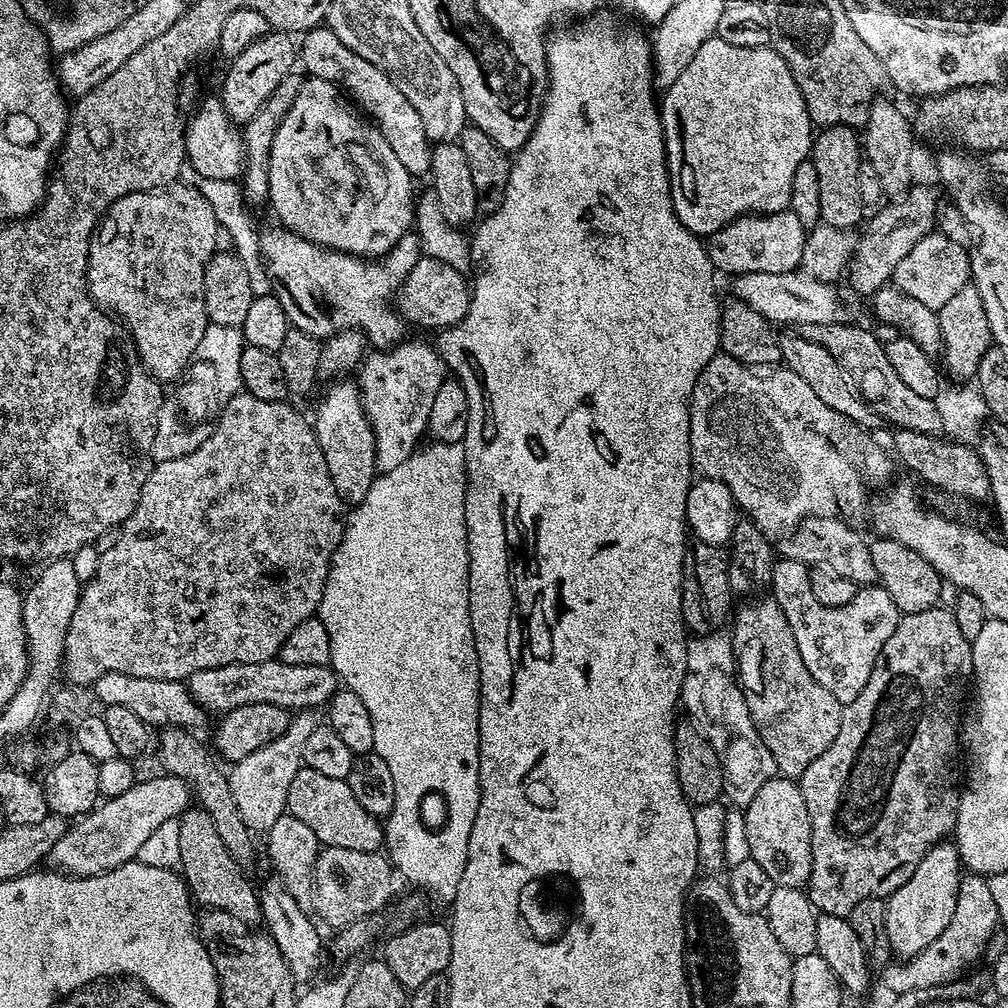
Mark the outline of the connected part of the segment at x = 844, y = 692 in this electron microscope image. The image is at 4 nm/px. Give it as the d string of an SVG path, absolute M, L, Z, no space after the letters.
M777 559L772 565L770 596L782 606L782 614L786 614L790 630L794 630L806 670L810 670L818 686L826 686L841 706L846 706L862 694L862 686L866 686L870 670L874 670L874 662L882 646L886 646L886 638L894 634L902 614L894 606L894 598L879 586L861 587L846 606L822 606L814 598L814 590L810 590L808 569L809 565L797 560Z

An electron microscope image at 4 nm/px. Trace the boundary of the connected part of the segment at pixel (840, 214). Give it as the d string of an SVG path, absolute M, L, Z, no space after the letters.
M846 124L820 128L815 133L812 142L810 163L818 174L821 221L830 226L855 229L857 227L855 224L859 225L866 216L866 213L864 214L866 205L862 198L862 186L860 185L862 140L857 129Z

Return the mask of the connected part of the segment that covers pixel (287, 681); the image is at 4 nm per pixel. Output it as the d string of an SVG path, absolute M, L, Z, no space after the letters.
M277 658L266 662L246 662L198 670L198 674L188 677L186 687L197 704L209 713L223 714L230 710L238 710L238 706L254 706L254 702L266 702L270 706L282 706L289 710L317 710L318 707L321 709L334 698L336 692L341 691L342 681L328 664L287 664Z

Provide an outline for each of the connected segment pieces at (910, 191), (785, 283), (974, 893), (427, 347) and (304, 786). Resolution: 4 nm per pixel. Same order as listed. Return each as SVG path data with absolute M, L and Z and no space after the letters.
M920 182L913 183L902 195L891 197L883 203L876 210L878 212L867 219L863 225L863 232L861 229L857 237L851 262L846 269L846 281L848 280L851 288L860 294L870 296L885 287L891 281L898 263L910 254L917 242L935 231L939 206L937 190Z
M802 270L783 271L782 274L766 271L742 272L731 280L733 297L753 306L769 323L799 326L845 324L849 321L848 306L838 290L839 287L810 278Z
M965 873L961 879L958 890L958 899L955 902L953 917L945 930L938 938L927 947L925 951L918 953L909 960L892 960L882 967L882 984L891 993L897 996L910 992L930 992L930 989L938 986L945 987L955 983L960 974L981 954L988 940L991 938L994 928L1000 924L1000 911L997 910L994 898L991 897L988 881L985 877L976 873Z
M405 338L392 348L373 351L363 361L359 374L360 400L376 443L376 466L380 472L389 472L394 466L402 466L421 443L430 406L434 406L438 386L446 379L446 365L429 341Z
M301 767L294 775L286 797L287 815L300 819L305 826L310 826L325 848L345 848L346 850L366 850L380 852L384 846L384 830L381 821L371 816L354 798L347 780L329 778L318 774L318 770Z

